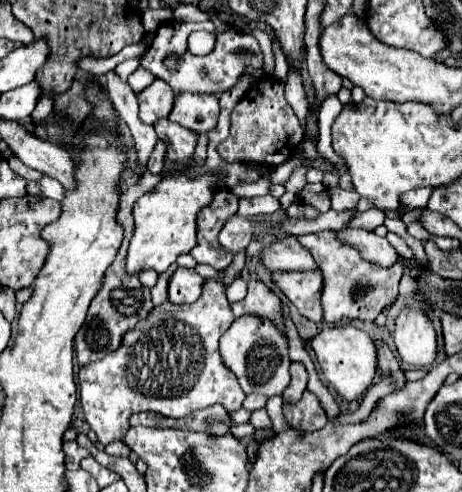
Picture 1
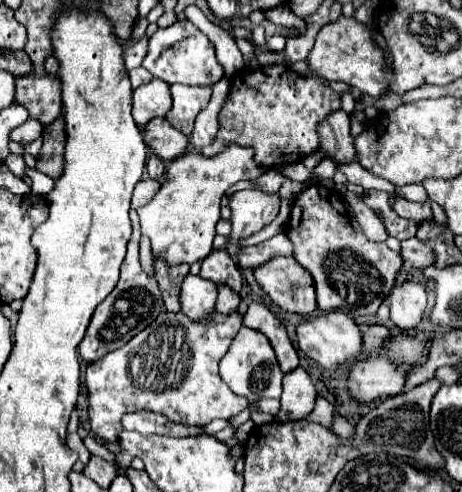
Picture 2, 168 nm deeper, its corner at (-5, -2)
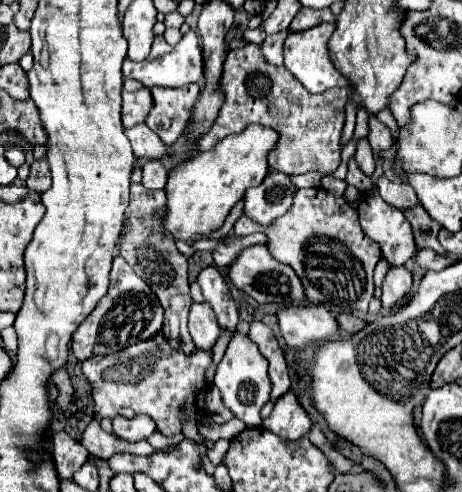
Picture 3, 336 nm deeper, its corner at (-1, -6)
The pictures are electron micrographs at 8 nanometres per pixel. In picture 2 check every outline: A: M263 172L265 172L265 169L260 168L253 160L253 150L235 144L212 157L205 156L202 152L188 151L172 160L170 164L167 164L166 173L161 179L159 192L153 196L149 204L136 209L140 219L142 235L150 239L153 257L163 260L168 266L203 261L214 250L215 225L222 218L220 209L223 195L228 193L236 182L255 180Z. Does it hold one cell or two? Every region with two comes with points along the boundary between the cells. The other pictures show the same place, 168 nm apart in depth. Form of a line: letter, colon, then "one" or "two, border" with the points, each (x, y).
A: one

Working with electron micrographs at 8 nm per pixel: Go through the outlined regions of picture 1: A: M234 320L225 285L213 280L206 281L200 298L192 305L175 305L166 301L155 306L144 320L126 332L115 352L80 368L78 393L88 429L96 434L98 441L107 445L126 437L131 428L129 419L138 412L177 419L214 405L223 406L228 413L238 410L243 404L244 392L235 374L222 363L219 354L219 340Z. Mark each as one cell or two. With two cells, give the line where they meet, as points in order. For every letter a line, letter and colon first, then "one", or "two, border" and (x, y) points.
A: one

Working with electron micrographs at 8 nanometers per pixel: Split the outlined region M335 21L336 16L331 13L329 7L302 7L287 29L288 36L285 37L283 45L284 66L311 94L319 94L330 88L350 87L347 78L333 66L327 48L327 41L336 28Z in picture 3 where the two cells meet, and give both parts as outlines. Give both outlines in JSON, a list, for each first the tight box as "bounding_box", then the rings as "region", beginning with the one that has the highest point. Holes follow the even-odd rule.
[{"bounding_box":[288,7,336,32],"region":[[[302,7],[289,26],[288,31],[299,32],[309,30],[318,24],[335,23],[336,16],[331,13],[329,7],[323,9],[314,9],[309,7]]]},{"bounding_box":[284,23,350,94],"region":[[[322,23],[305,31],[288,31],[288,36],[285,37],[284,66],[311,94],[319,94],[330,88],[350,87],[347,78],[333,66],[329,56],[327,41],[335,28],[335,23]]]}]

